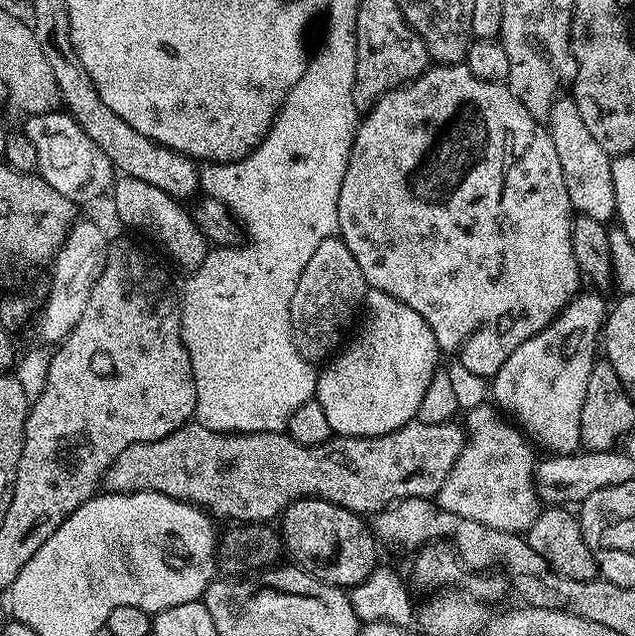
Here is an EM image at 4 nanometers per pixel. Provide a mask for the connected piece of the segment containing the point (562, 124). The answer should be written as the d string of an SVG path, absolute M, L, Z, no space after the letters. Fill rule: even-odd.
M570 96L557 97L550 111L550 133L554 148L558 148L558 160L562 164L562 180L566 180L566 192L570 192L570 204L577 215L585 214L602 223L609 221L616 212L614 182L612 180L612 158L590 136L576 101Z

